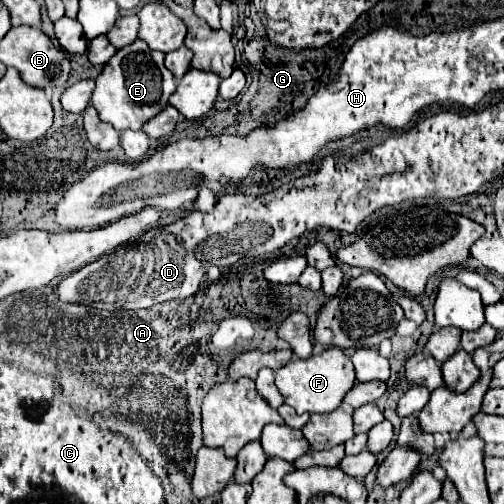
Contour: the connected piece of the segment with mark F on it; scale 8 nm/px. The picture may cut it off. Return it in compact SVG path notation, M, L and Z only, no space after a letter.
M328 347L320 355L312 355L308 359L292 359L276 371L276 387L280 389L284 401L298 413L330 413L334 407L338 409L354 383L354 365L338 347Z

